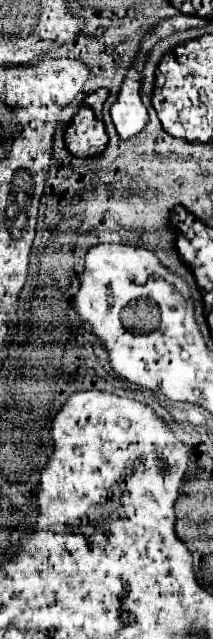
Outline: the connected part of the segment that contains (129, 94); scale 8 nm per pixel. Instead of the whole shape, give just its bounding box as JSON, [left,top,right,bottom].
[110,66,148,138]

